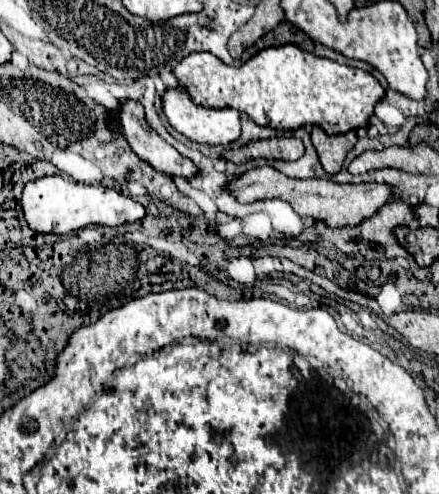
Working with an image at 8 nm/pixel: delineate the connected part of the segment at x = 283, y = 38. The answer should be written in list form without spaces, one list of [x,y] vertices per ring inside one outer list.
[[[283,20],[275,30],[271,30],[269,34],[265,34],[257,44],[255,44],[255,50],[265,50],[265,48],[271,48],[271,46],[283,46],[283,44],[295,44],[299,48],[303,48],[305,52],[311,52],[313,50],[313,40],[297,30],[293,24],[289,24],[287,20]]]

